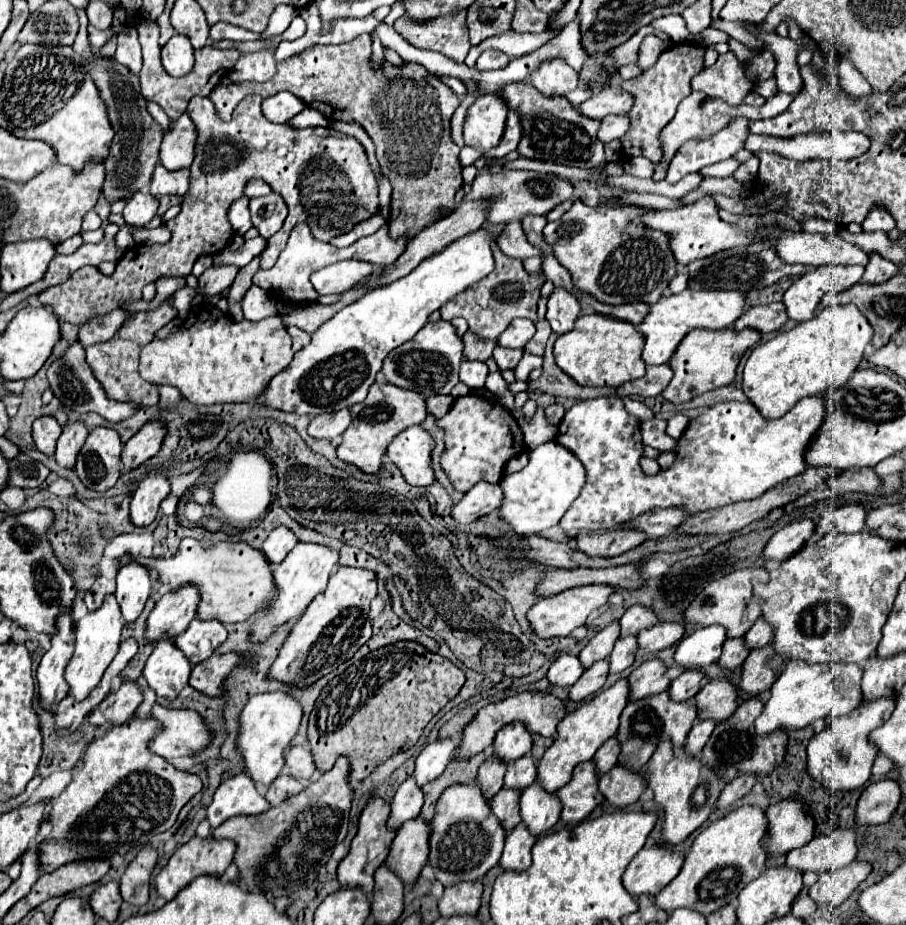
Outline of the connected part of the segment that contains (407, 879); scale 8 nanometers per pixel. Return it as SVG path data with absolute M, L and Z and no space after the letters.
M423 818L405 822L397 830L397 836L391 844L391 852L385 860L385 866L393 870L405 886L413 886L421 874L421 868L429 856L429 824Z

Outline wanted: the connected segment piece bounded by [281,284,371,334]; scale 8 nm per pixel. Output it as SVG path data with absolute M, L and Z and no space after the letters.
M371 284L369 286L357 286L349 292L343 294L343 298L335 304L307 304L307 306L299 306L297 310L289 312L289 314L281 314L281 320L285 322L285 326L297 326L297 328L303 328L305 332L315 332L323 322L327 322L335 312L339 312L341 308L345 308L347 304L355 302L359 296L367 294L371 290Z

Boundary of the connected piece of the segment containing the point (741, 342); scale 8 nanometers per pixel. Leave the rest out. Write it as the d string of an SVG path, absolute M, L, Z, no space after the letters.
M695 328L691 330L675 350L673 358L669 360L671 368L675 370L673 380L669 386L661 392L665 400L673 404L687 402L703 392L729 386L735 380L735 368L739 366L741 356L745 354L747 348L757 344L761 340L761 334L757 330L733 330L733 328L723 328L723 330L701 330Z

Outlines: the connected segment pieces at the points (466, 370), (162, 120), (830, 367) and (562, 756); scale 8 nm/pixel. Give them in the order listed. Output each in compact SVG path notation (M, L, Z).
M463 360L461 362L461 372L459 372L459 378L461 382L465 382L471 390L479 390L485 386L485 380L487 380L487 374L489 374L489 368L485 362L469 362L469 360Z
M148 102L147 110L161 124L163 131L166 131L170 124L170 118L165 114L164 110L155 102Z
M851 304L827 306L813 320L781 332L751 352L743 370L743 392L765 418L781 418L801 398L847 384L871 338L871 324L859 308Z
M621 678L611 688L599 692L597 696L581 704L577 710L565 714L565 718L557 726L553 744L545 750L543 758L537 762L537 782L543 786L543 790L557 792L571 780L571 772L577 764L593 758L599 746L617 732L619 716L627 706L627 702L629 702L629 684L625 678Z

